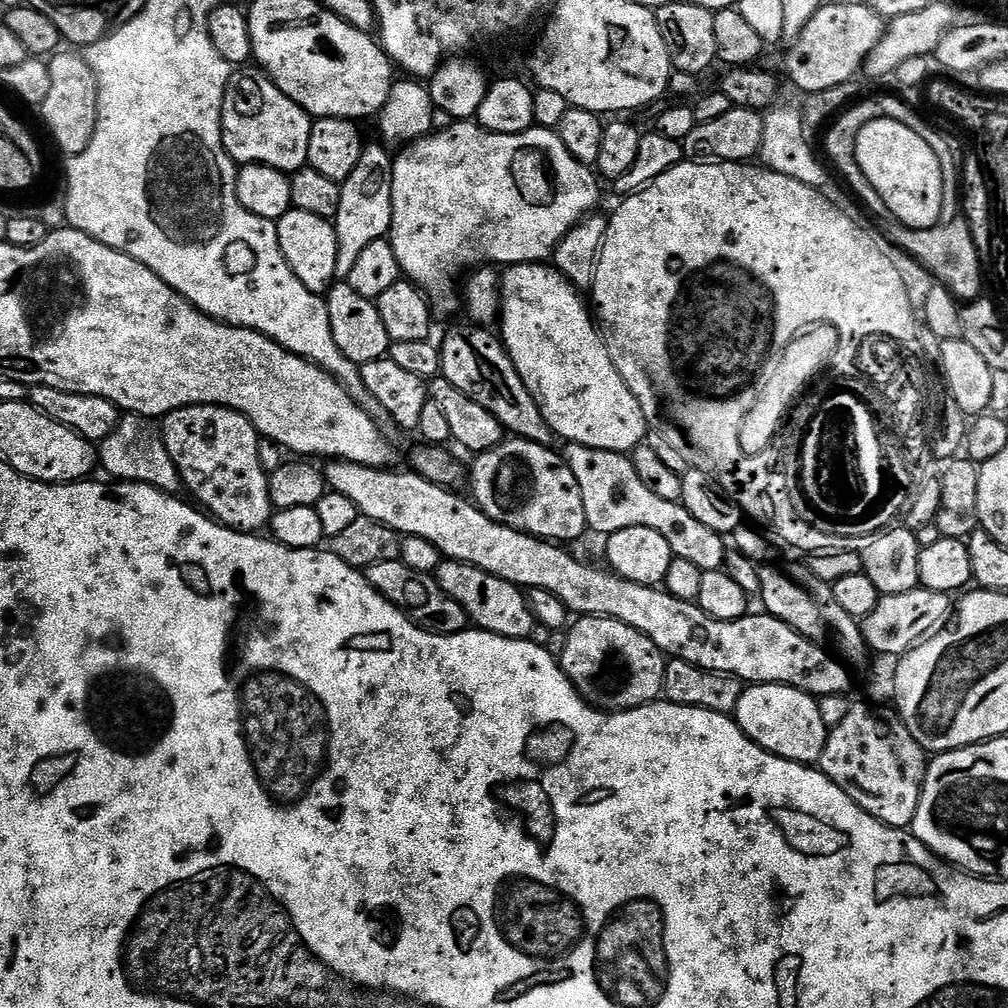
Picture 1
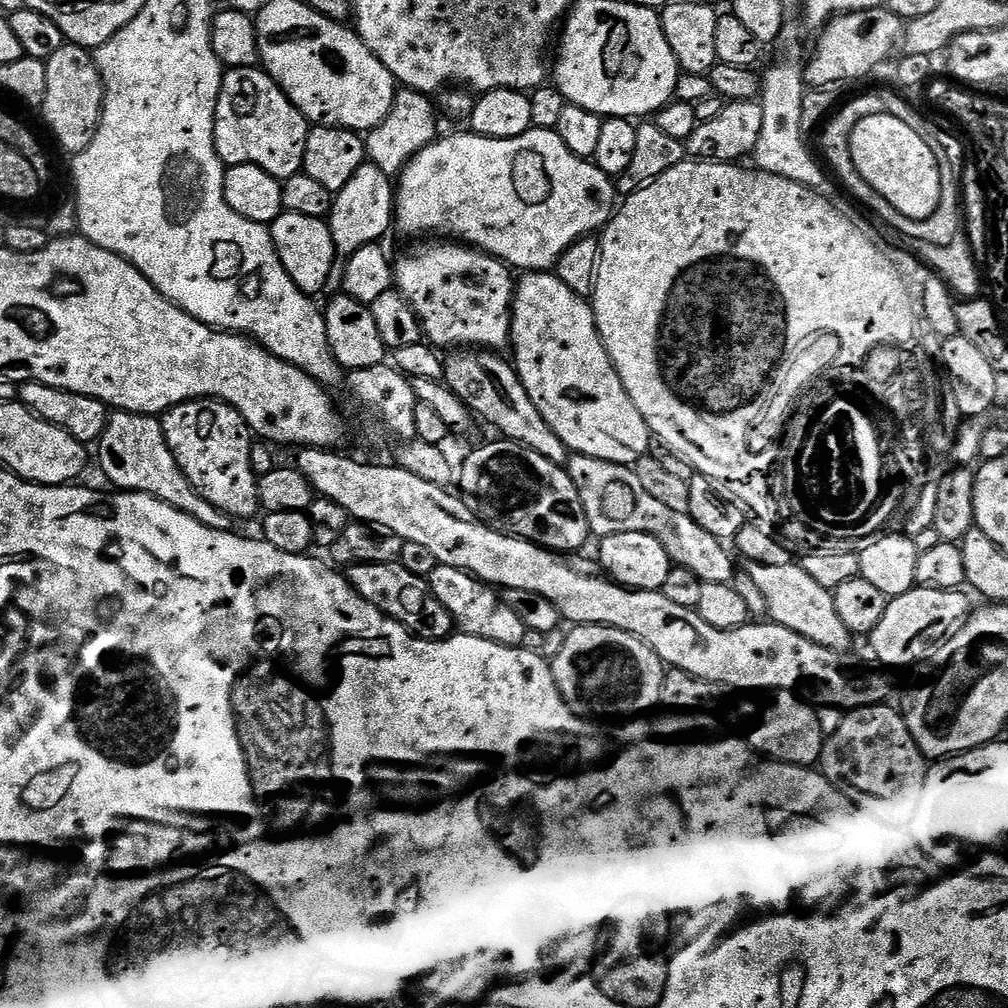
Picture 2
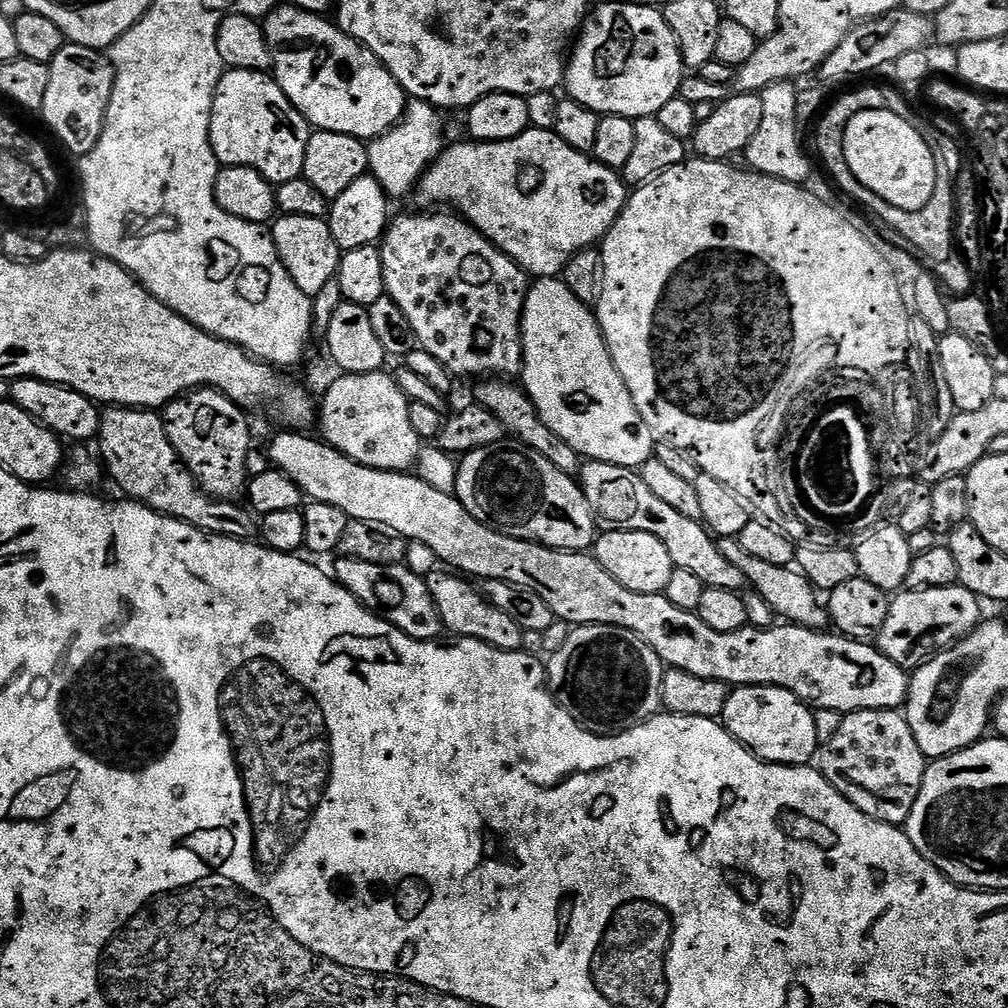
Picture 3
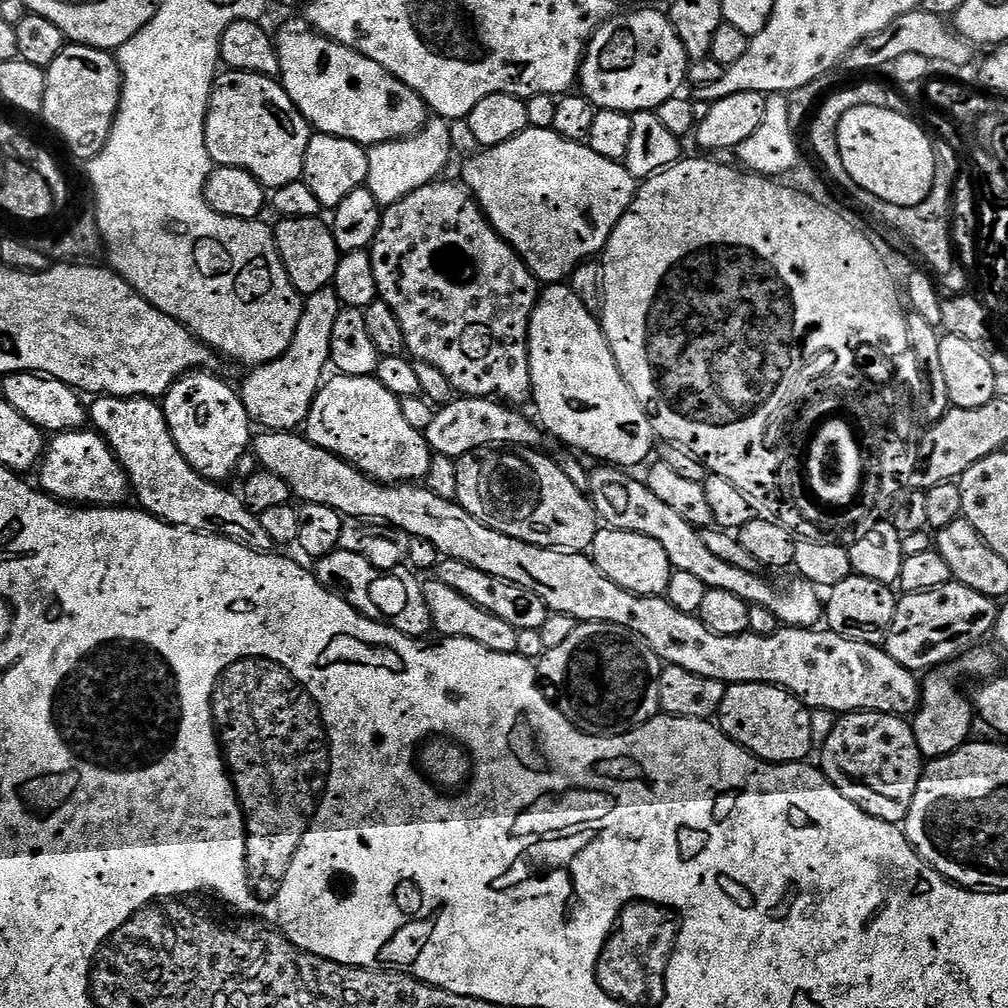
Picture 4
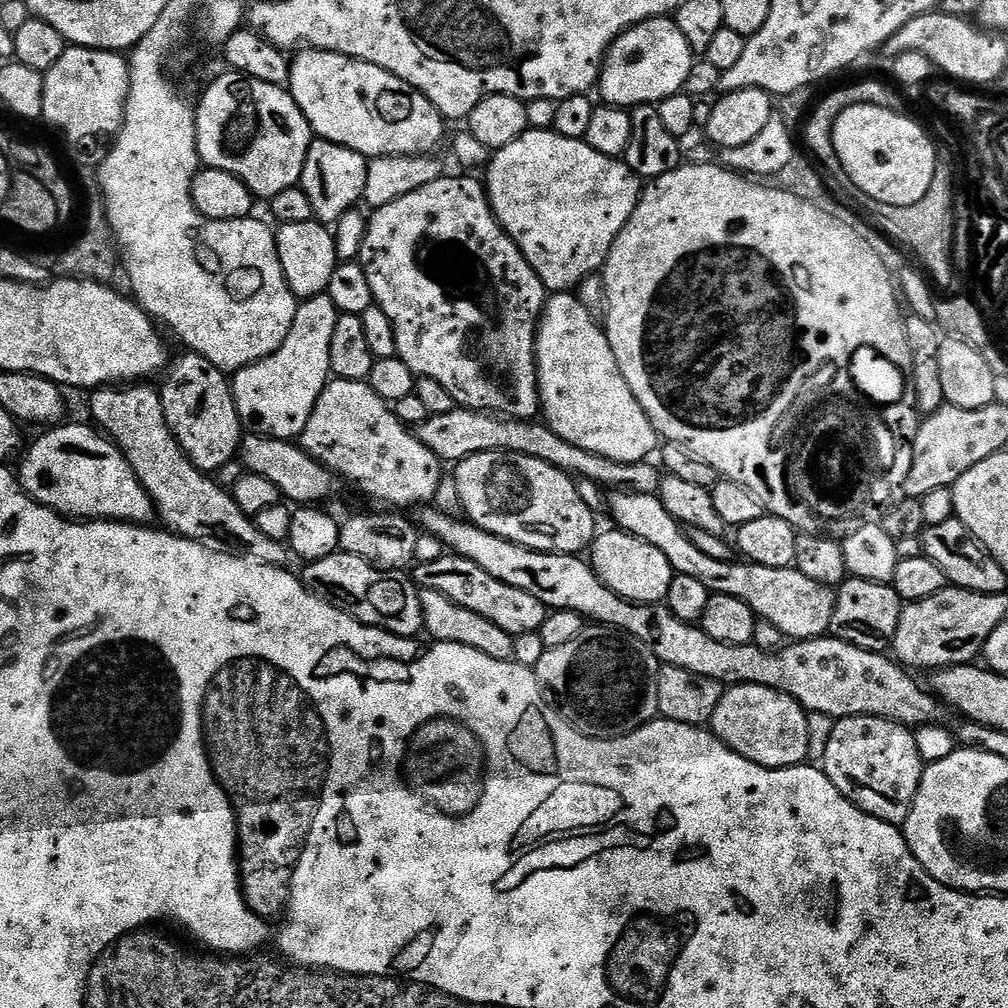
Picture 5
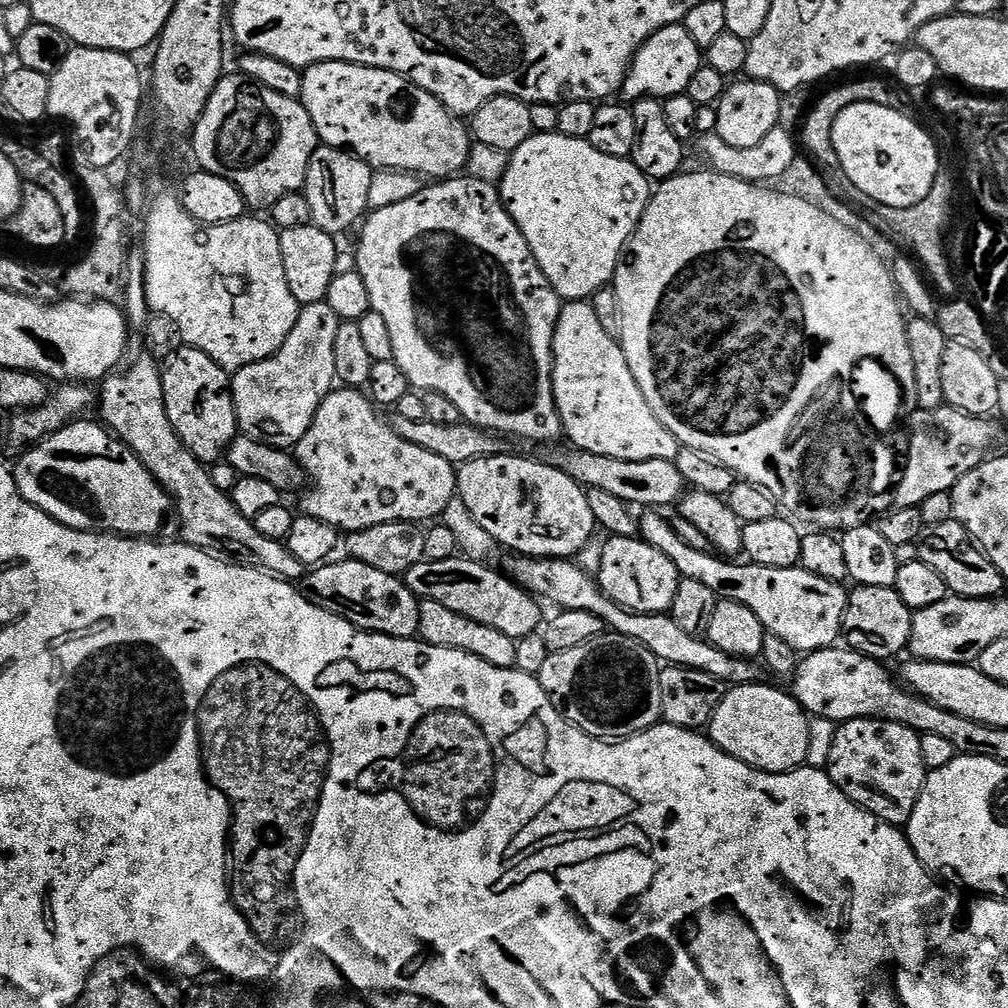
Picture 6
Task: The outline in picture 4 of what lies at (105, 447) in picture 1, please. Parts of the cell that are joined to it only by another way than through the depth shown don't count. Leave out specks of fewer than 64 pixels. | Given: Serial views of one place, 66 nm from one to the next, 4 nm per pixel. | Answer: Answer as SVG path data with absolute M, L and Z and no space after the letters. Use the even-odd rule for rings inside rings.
M102 396L90 404L90 424L116 455L116 461L128 476L131 495L143 511L179 528L225 536L228 540L256 552L272 552L271 538L262 530L259 516L248 509L243 499L223 483L206 479L186 458L170 434L164 409L147 396Z

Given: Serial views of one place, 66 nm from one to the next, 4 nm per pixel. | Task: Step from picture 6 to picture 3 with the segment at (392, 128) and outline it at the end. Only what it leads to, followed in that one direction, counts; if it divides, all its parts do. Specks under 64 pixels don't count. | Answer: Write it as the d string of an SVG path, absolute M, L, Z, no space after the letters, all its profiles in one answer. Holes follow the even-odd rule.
M277 6L263 17L262 23L268 49L272 51L271 71L275 82L313 129L350 134L359 140L371 142L377 136L387 134L403 118L410 101L404 87L370 49L363 48L357 40L347 36L331 19L315 12Z

